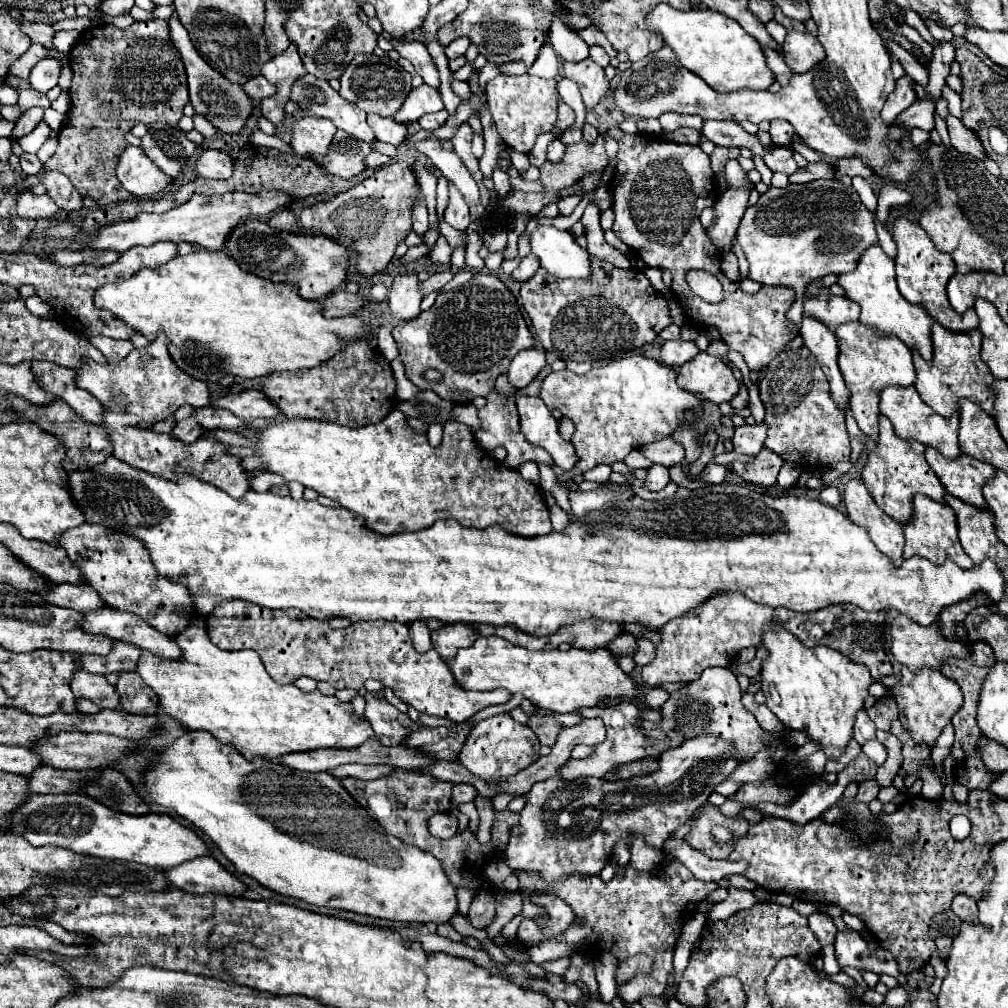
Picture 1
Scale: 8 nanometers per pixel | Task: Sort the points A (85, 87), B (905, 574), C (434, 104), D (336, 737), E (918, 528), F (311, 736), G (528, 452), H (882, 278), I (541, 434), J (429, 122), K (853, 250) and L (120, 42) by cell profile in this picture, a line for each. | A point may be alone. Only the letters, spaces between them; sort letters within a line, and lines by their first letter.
A L
B
C
D F
E
G
H
I
J
K

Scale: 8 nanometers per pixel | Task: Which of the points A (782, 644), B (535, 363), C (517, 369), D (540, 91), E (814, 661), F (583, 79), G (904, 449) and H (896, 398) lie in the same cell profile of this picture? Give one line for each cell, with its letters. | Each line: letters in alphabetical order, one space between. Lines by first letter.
A E
B C
D
F
G
H

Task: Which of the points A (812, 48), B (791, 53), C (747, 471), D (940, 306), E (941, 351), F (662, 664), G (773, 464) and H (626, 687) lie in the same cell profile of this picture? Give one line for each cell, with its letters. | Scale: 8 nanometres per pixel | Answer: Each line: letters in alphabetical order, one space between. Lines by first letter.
A B
C G
D
E
F
H

